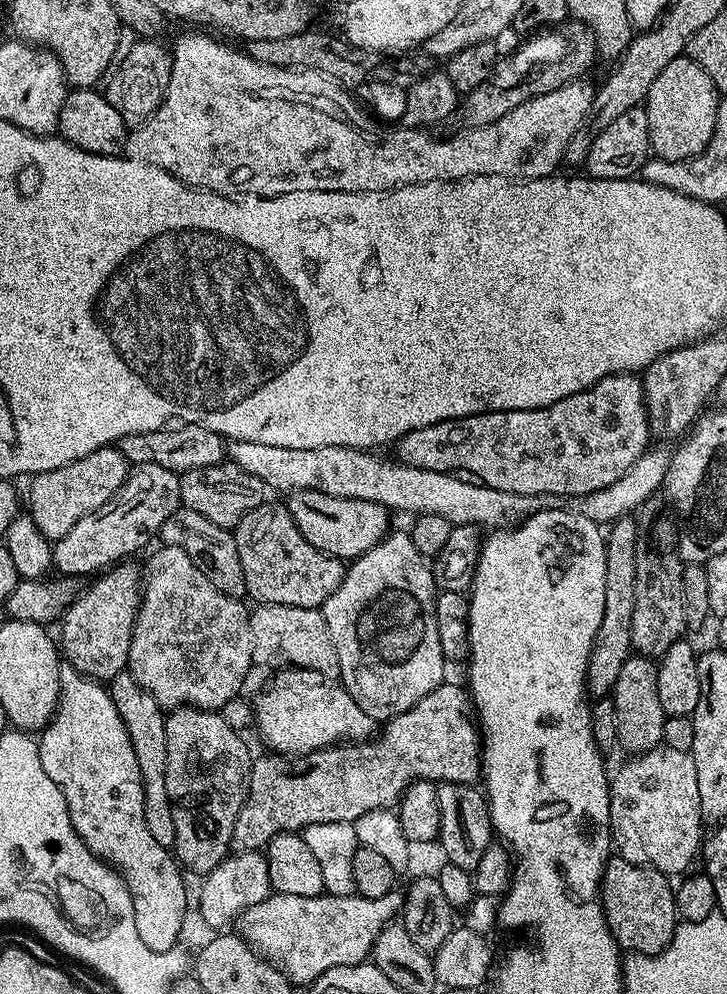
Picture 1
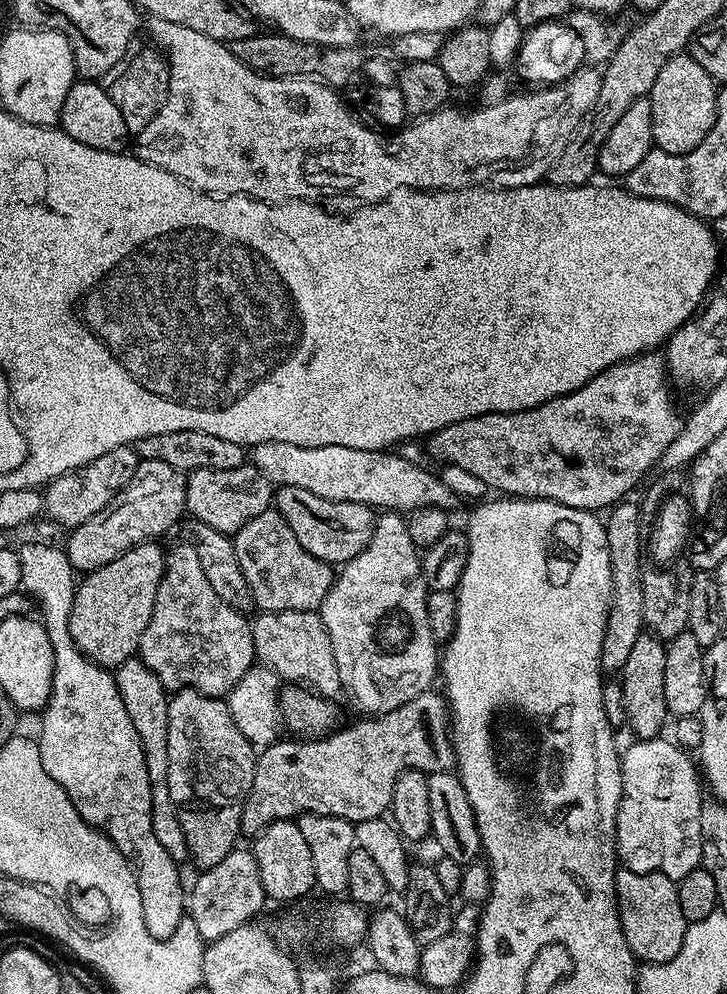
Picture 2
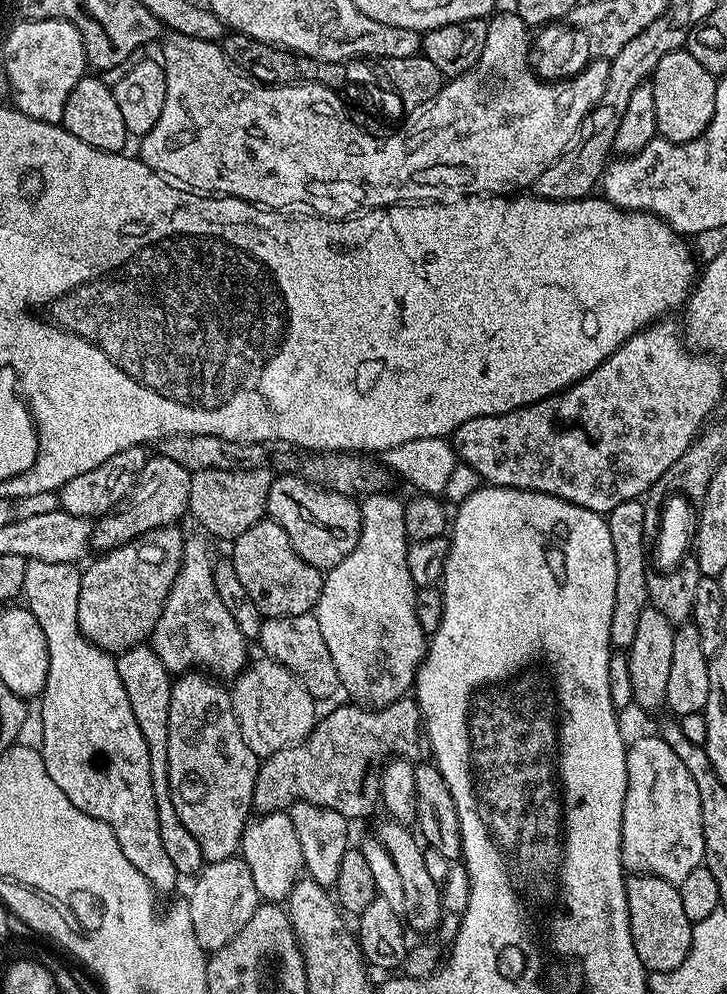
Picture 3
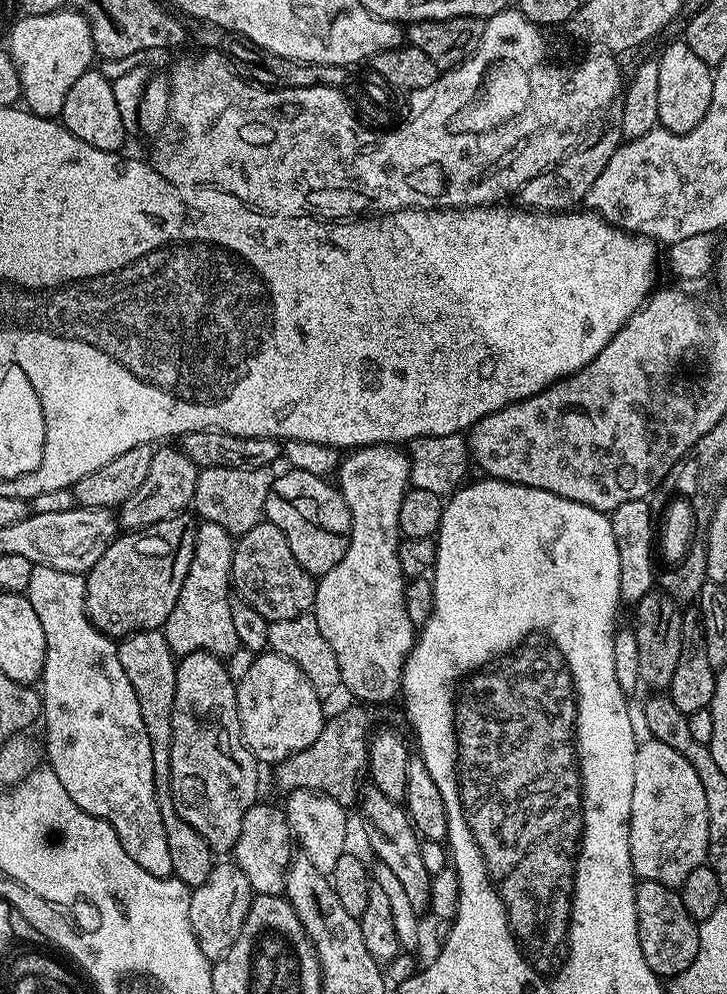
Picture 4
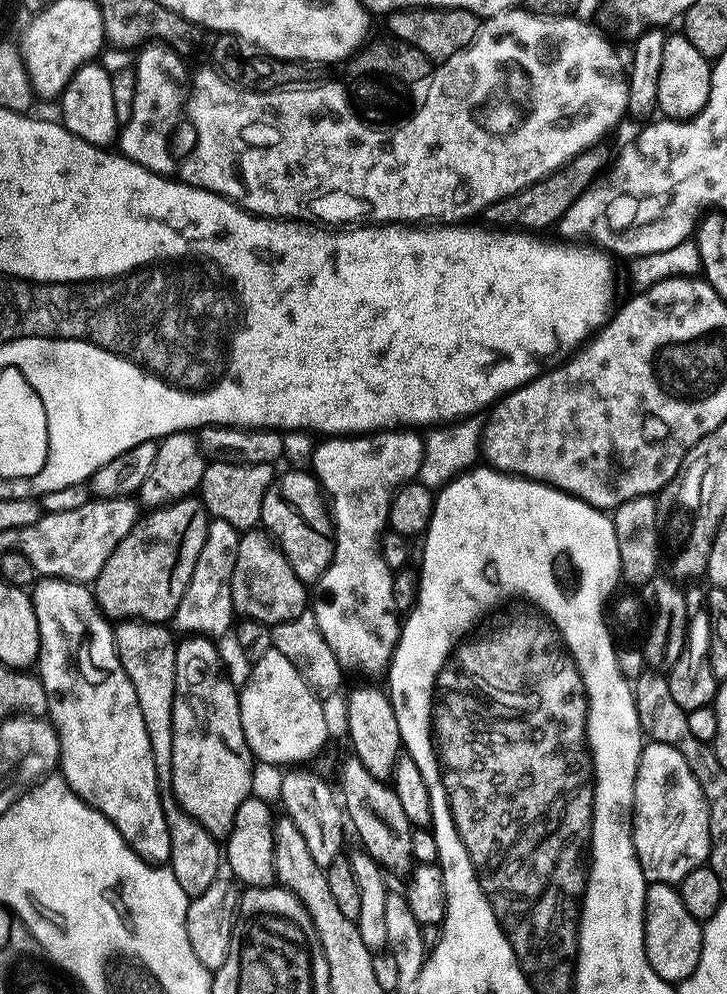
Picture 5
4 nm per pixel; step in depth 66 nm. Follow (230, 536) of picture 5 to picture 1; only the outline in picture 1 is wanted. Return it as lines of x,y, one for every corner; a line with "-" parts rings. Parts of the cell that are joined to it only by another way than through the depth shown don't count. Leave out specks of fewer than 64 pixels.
169,544
160,546
160,549
149,558
148,568
146,564
142,572
142,599
134,622
134,634
130,642
127,671
131,672
133,678
152,695
154,702
158,702
158,706
162,709
171,710
173,708
189,707
221,710
228,702
237,699
241,695
240,687
243,686
248,671
254,668
252,635
248,625
250,612
247,607
244,609
243,603
245,604
243,599
222,594
222,590
214,587
210,582
210,578
206,578
206,574
202,574
202,570
198,570
198,566
194,566
194,562
190,562
190,554
186,554
186,550
178,550
178,546
170,546

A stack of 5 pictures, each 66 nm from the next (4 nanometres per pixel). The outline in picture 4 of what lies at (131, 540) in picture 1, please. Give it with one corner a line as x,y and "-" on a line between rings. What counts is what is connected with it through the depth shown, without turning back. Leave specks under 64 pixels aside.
160,446
153,451
150,470
146,473
146,482
142,482
142,486
138,486
138,490
134,490
134,494
130,494
130,498
126,498
126,502
120,505
118,524
121,529
135,530
145,528
154,522
162,522
166,518
183,513
191,505
194,498
194,486
198,486
197,466
194,462
190,462
190,458
186,458
186,454
181,452
179,447
164,447
168,446

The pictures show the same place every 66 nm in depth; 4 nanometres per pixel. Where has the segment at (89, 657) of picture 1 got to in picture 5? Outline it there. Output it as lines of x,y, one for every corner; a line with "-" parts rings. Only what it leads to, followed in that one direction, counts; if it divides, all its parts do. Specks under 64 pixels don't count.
199,498
176,500
144,515
137,519
130,534
118,542
114,554
106,558
106,566
102,566
94,581
96,605
112,622
145,620
151,624
164,624
171,621
178,610
178,602
182,602
182,594
186,594
186,586
190,586
190,574
194,574
194,562
198,562
198,554
202,554
202,542
206,542
210,517

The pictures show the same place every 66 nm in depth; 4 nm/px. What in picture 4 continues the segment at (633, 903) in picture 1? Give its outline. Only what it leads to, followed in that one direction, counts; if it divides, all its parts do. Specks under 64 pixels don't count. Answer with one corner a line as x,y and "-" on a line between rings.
640,880
636,886
636,913
638,914
638,942
642,946
642,958
646,958
646,966
654,970
661,978
671,978
682,974
694,962
700,945
700,929
697,921
686,914
686,906
682,906
682,898
675,888
668,888
662,882

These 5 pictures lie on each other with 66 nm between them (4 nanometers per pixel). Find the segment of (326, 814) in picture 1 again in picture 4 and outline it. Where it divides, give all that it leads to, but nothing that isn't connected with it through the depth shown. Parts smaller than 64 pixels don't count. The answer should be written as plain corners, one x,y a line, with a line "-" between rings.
348,708
337,716
329,715
324,721
324,729
310,746
298,750
275,765
276,784
281,788
281,793
287,794
299,788
311,788
345,806
357,803
358,793
362,788
360,776
362,780
368,767
370,739
368,716
363,712
365,709
360,708

